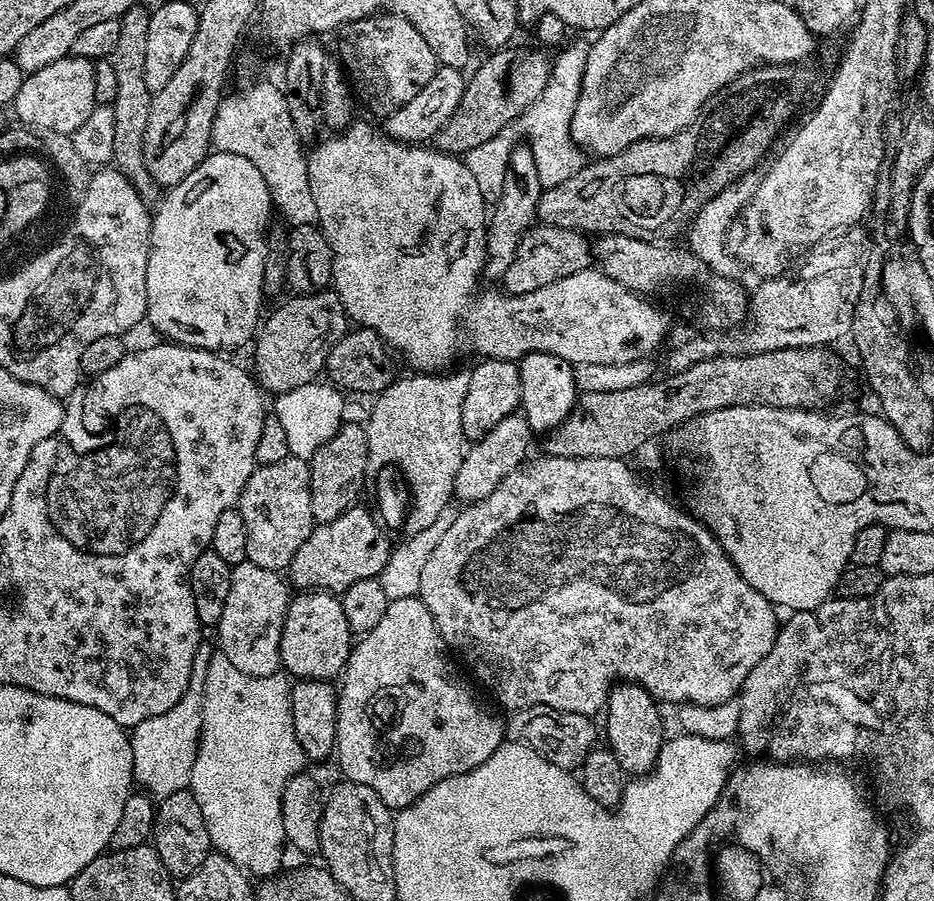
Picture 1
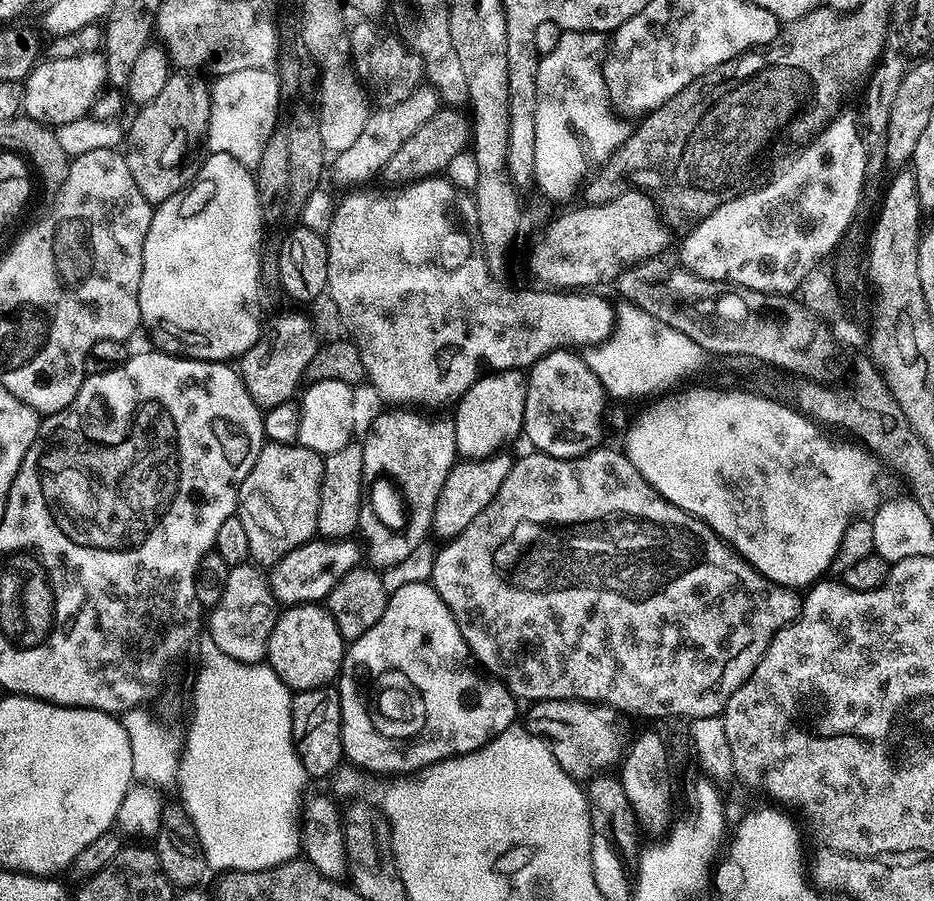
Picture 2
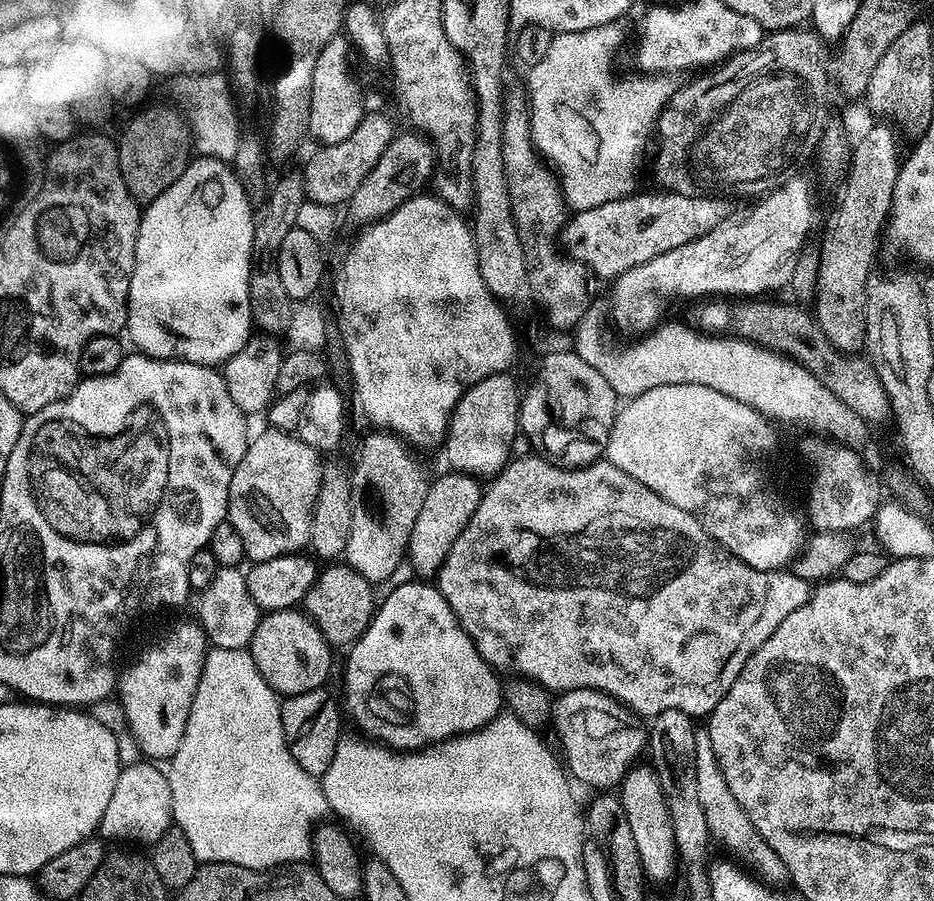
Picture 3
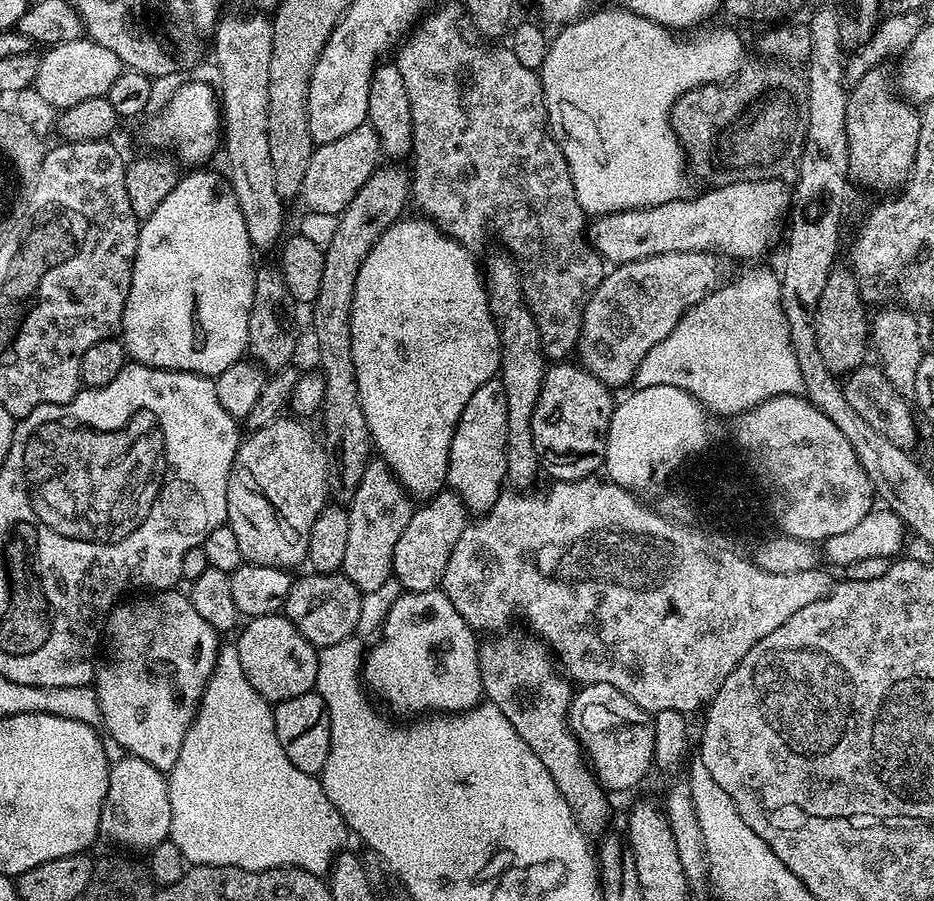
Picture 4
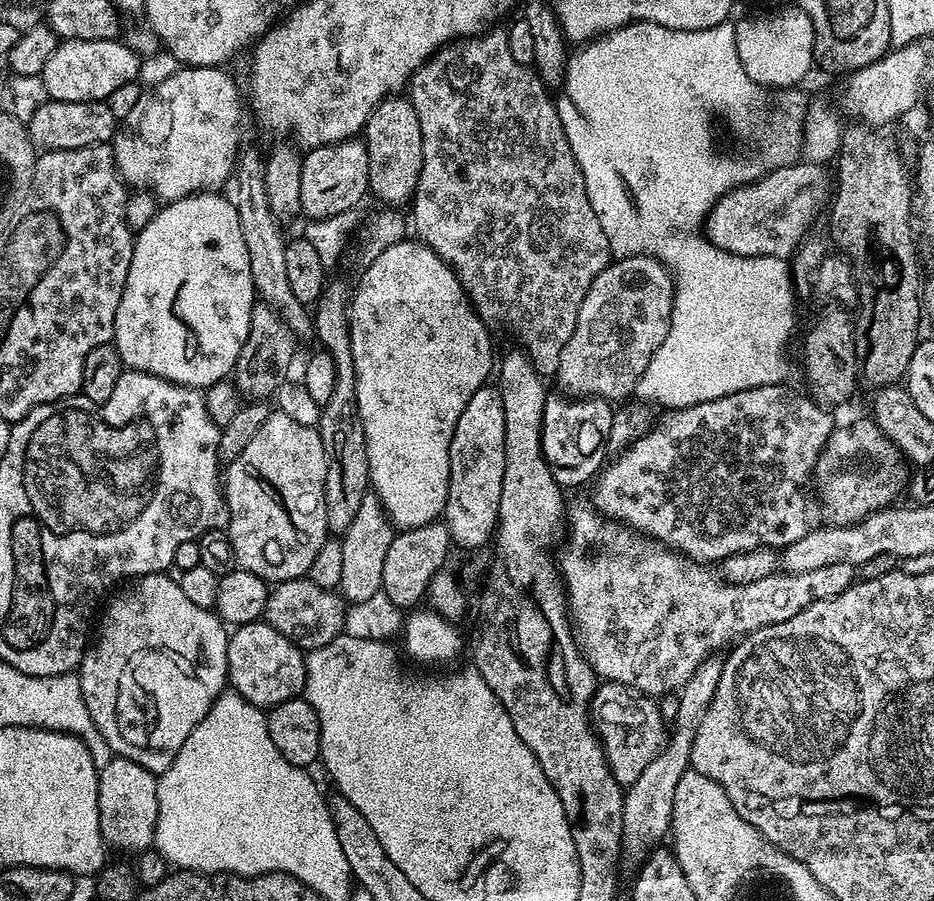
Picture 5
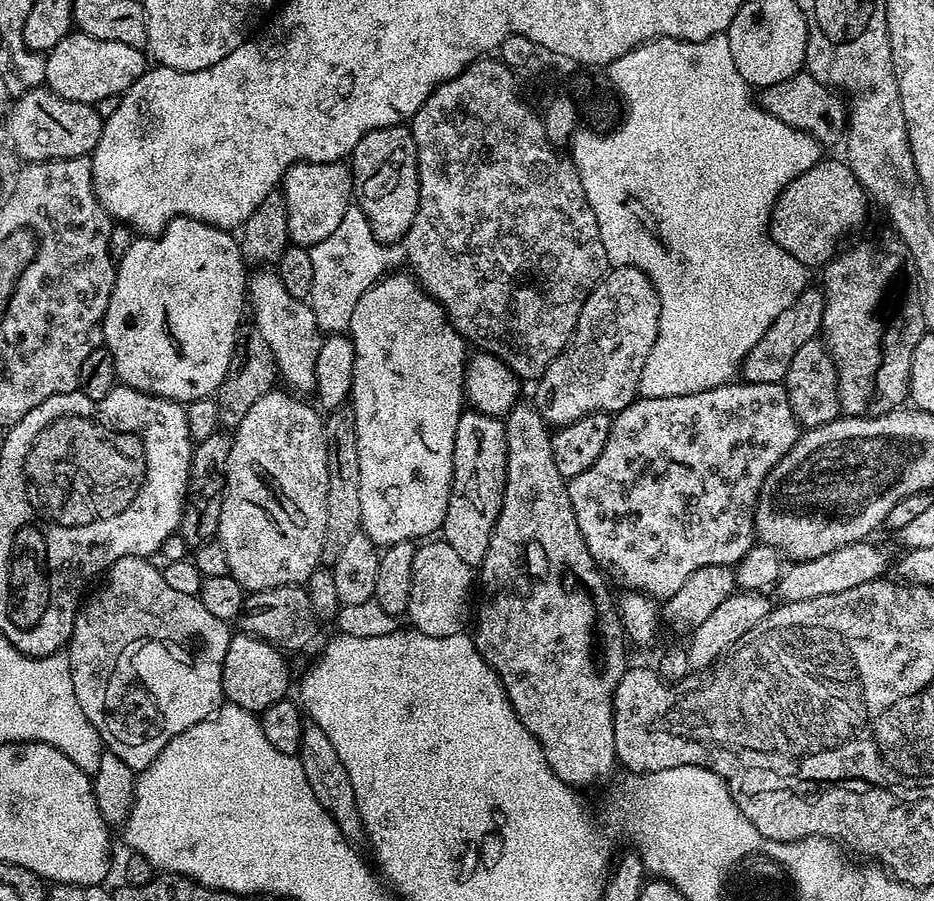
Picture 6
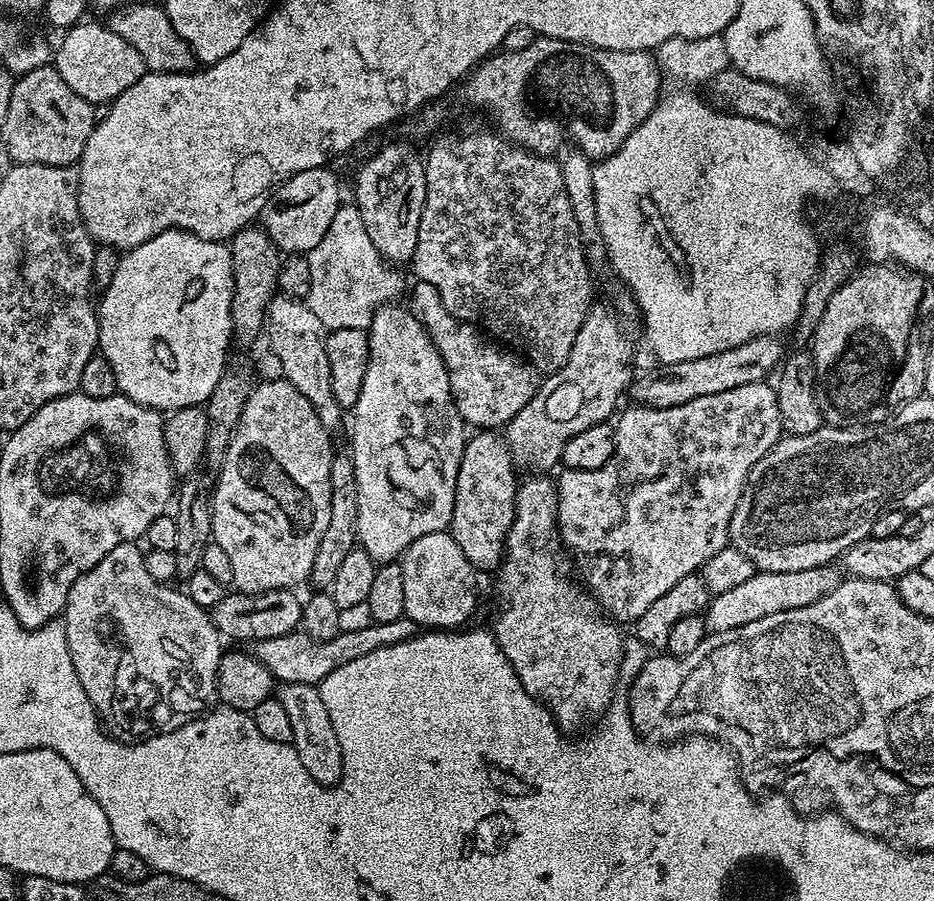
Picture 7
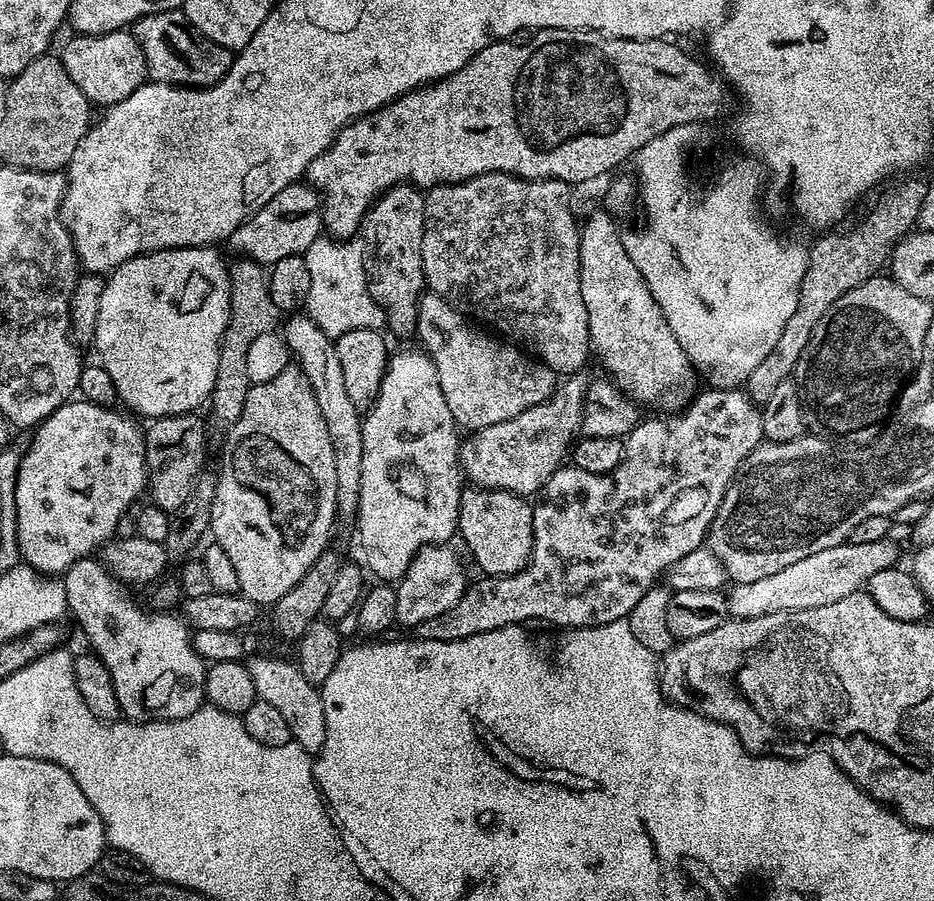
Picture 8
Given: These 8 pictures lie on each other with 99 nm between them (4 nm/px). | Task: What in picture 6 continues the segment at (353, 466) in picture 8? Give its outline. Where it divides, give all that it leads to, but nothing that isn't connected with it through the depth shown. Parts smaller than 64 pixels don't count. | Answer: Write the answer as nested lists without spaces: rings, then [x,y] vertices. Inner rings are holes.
[[[268,270],[257,271],[260,273],[248,284],[248,292],[252,295],[252,312],[256,315],[255,331],[270,346],[279,375],[289,384],[287,387],[297,388],[292,389],[297,393],[311,393],[316,387],[316,363],[322,331],[315,322],[311,306],[303,299],[292,297],[279,275],[272,273],[271,276],[264,271]]]

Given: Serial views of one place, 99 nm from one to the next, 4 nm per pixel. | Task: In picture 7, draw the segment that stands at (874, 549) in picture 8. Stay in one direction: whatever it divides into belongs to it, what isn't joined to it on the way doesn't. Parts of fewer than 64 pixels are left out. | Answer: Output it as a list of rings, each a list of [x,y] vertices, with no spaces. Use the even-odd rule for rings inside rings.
[[[824,565],[802,571],[757,571],[739,586],[730,588],[711,599],[706,610],[707,627],[715,633],[724,632],[770,614],[812,605],[818,598],[832,593],[840,584],[842,576],[839,569],[835,568],[837,567],[833,565]]]

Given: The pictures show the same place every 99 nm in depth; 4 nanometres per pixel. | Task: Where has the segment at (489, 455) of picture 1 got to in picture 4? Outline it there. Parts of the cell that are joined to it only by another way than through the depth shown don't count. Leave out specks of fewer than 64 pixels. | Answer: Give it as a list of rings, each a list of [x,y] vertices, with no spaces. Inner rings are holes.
[[[442,490],[423,506],[417,507],[406,530],[402,530],[402,538],[398,538],[398,546],[394,546],[392,575],[401,589],[405,592],[437,591],[444,582],[446,562],[450,562],[450,554],[454,554],[454,546],[469,523],[469,513],[458,494],[451,490]]]

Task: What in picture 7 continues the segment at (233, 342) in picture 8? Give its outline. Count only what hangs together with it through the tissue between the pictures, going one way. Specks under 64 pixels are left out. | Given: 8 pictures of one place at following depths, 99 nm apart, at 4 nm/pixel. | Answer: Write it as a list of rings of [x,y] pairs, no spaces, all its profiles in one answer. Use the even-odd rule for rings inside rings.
[[[249,226],[233,234],[232,249],[232,335],[235,343],[252,344],[264,328],[264,310],[278,288],[282,256],[276,243],[260,226]]]

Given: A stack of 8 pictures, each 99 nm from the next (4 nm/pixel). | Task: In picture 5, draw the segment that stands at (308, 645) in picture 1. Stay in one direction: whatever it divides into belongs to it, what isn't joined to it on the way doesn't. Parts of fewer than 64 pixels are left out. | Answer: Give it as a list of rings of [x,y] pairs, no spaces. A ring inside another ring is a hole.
[[[266,622],[241,624],[228,637],[227,683],[255,708],[267,710],[299,697],[304,691],[307,673],[306,656],[302,649]]]

